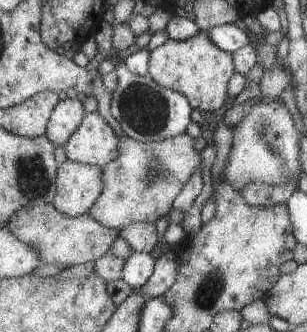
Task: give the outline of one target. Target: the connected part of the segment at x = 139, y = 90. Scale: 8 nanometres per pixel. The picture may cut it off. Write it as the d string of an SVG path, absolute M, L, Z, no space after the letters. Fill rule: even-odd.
M122 59L114 72L100 75L111 92L111 113L129 138L139 142L155 142L186 131L193 107L185 95L162 87L150 75L134 75Z

